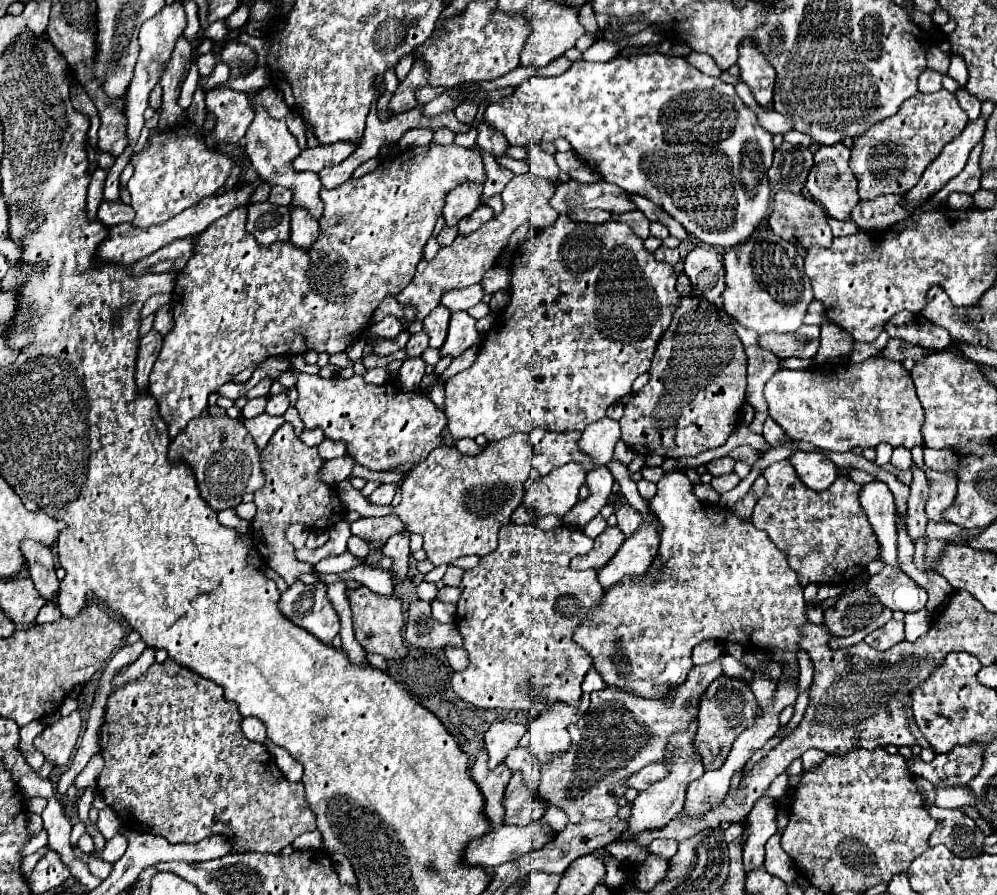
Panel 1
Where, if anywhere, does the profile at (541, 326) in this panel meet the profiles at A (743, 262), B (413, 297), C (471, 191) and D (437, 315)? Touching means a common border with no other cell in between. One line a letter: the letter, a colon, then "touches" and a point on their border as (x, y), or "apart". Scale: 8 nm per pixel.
A: apart
B: touches (551, 224)
C: apart
D: apart

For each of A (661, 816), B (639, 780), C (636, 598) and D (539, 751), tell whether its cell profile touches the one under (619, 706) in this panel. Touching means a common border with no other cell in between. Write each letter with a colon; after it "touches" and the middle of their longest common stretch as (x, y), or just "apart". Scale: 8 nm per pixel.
A: touches (673, 733)
B: touches (638, 769)
C: touches (653, 698)
D: touches (569, 734)

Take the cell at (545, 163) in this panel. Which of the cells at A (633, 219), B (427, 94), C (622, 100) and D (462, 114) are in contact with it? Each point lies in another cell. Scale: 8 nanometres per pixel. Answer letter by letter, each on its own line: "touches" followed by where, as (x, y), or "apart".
A: apart
B: apart
C: touches (531, 142)
D: apart

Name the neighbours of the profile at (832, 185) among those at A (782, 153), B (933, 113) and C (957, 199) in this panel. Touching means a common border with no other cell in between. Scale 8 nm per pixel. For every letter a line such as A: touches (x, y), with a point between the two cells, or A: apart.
A: touches (811, 167)
B: touches (853, 175)
C: apart

